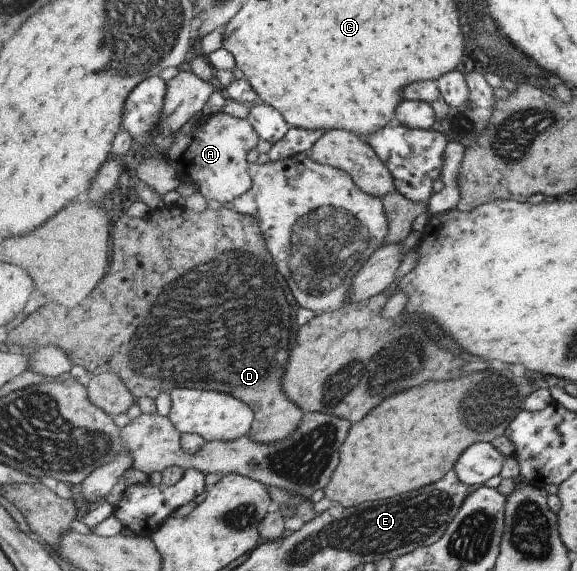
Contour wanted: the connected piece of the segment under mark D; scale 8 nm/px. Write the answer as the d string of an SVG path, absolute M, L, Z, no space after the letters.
M175 201L174 203L167 203L163 208L153 209L145 218L130 217L126 214L116 215L111 228L111 248L113 252L111 253L110 266L105 278L102 279L102 282L92 291L92 294L88 298L82 300L74 308L66 308L66 312L68 312L68 332L66 334L68 336L62 336L62 340L58 340L54 346L62 346L62 350L66 350L66 354L72 354L76 358L77 364L82 365L86 371L93 373L94 376L99 373L108 372L118 374L118 376L122 377L122 382L128 386L130 392L133 392L137 398L142 398L142 396L148 396L148 398L153 399L158 398L162 392L170 393L174 391L174 388L210 390L232 394L232 396L238 397L242 402L249 404L250 408L254 409L255 421L249 435L252 440L256 440L260 444L276 444L276 442L282 442L282 440L290 438L301 427L302 419L305 418L305 412L294 400L290 400L290 397L286 396L285 388L282 386L282 378L284 378L286 368L288 368L290 352L294 350L296 325L295 320L292 320L292 312L290 312L290 300L286 300L286 288L282 288L283 274L278 270L278 261L274 260L274 256L270 254L265 236L262 236L262 228L260 228L258 220L254 220L254 216L246 216L246 214L241 213L233 205L223 205L218 210L206 208L201 213L197 213L181 206L181 202Z

